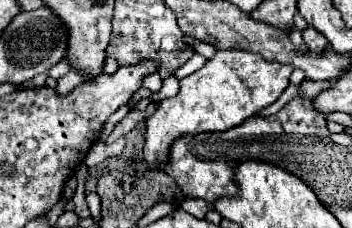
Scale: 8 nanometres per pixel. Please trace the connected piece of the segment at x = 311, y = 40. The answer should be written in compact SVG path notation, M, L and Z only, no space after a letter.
M307 26L301 34L303 34L303 42L307 44L307 48L311 52L323 52L323 50L327 50L327 38L323 34L319 34L313 26Z

